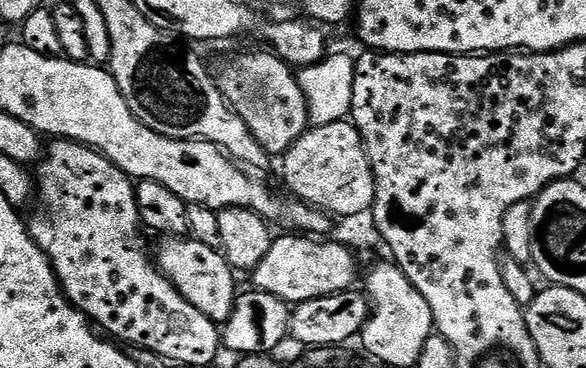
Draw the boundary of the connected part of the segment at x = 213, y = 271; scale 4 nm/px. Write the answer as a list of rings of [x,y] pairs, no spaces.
[[[168,238],[163,243],[160,253],[154,256],[162,275],[180,291],[186,302],[190,302],[190,306],[194,306],[194,310],[202,310],[202,314],[217,326],[224,325],[236,305],[238,276],[223,251],[202,246],[202,242],[191,238]]]

